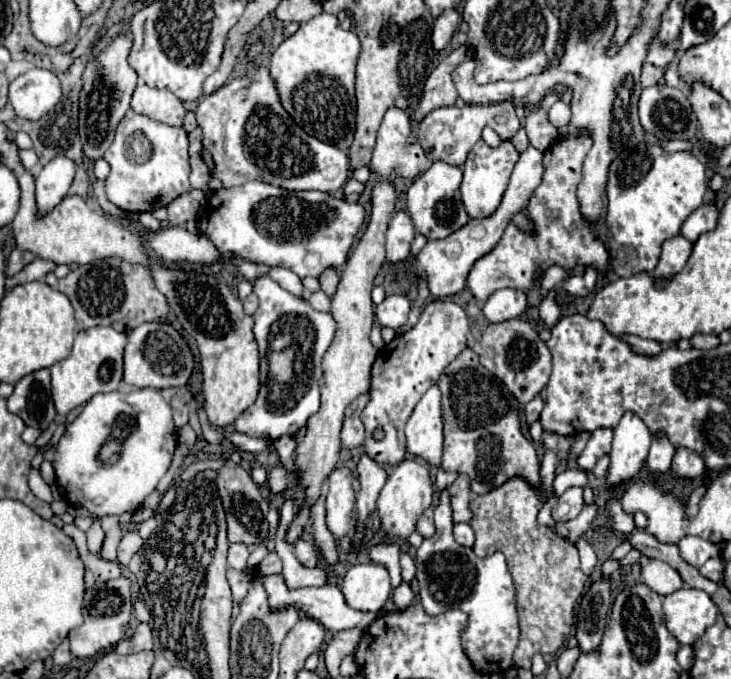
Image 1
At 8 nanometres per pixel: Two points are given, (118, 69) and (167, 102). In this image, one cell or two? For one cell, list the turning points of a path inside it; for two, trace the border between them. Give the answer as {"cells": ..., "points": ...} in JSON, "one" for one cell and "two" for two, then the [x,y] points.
{"cells":"two","points":[[130,108],[131,98],[134,94],[135,88],[137,87],[138,81]]}

